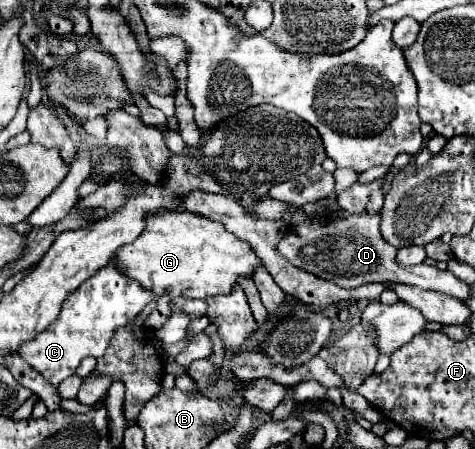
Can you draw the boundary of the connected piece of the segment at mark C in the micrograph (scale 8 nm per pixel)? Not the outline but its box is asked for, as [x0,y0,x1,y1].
[18,261,156,385]

